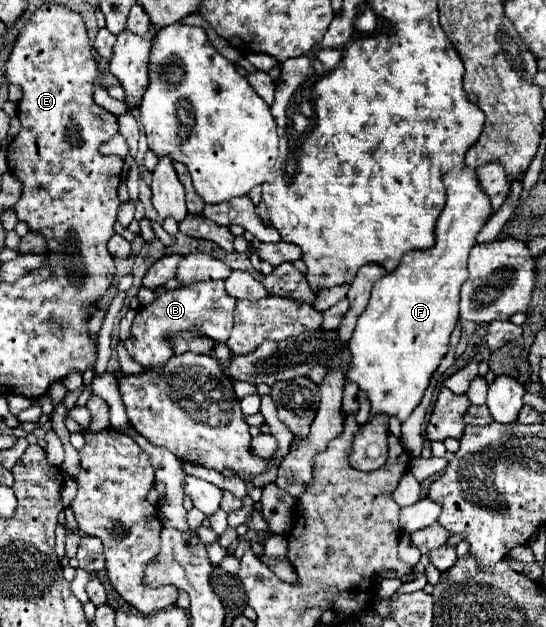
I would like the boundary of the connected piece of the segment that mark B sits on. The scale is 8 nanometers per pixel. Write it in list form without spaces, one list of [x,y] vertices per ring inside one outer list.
[[[224,280],[216,282],[202,282],[194,288],[176,288],[176,290],[166,290],[164,286],[154,290],[156,298],[152,304],[142,306],[136,312],[134,324],[132,324],[132,334],[128,340],[124,340],[124,346],[128,354],[140,362],[142,366],[164,366],[164,362],[172,354],[172,346],[168,346],[166,334],[172,332],[186,332],[192,328],[200,328],[204,334],[214,338],[216,342],[226,342],[228,334],[232,332],[232,318],[236,310],[236,298],[232,298],[226,288]]]

